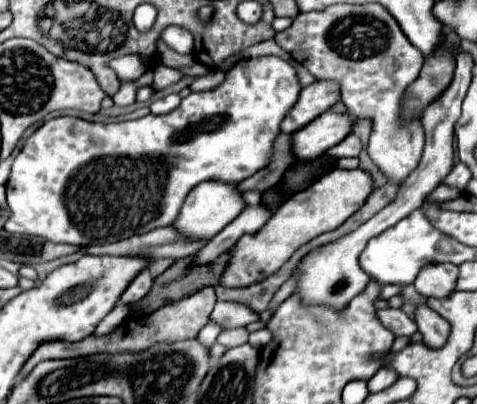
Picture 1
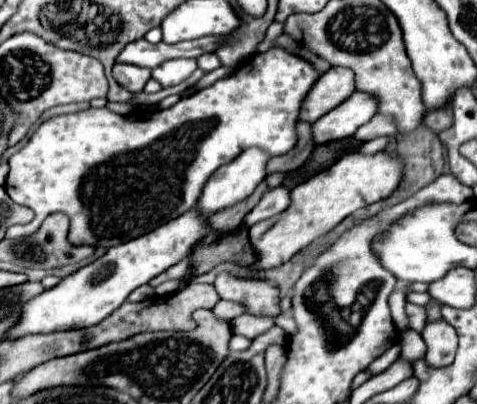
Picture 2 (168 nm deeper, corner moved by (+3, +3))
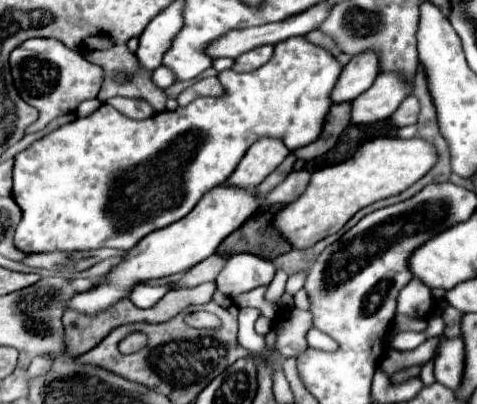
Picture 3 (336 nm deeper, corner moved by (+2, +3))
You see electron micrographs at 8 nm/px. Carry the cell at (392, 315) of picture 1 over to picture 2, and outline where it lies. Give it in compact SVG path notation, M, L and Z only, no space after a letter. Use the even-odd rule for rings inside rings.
M407 304L407 316L409 316L409 328L415 330L415 332L423 332L423 328L427 324L427 310L425 310L425 306Z

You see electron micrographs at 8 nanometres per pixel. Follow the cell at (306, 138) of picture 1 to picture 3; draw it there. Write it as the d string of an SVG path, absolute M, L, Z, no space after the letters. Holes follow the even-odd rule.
M378 74L374 84L350 102L350 126L386 120L406 96L406 86L394 74Z

